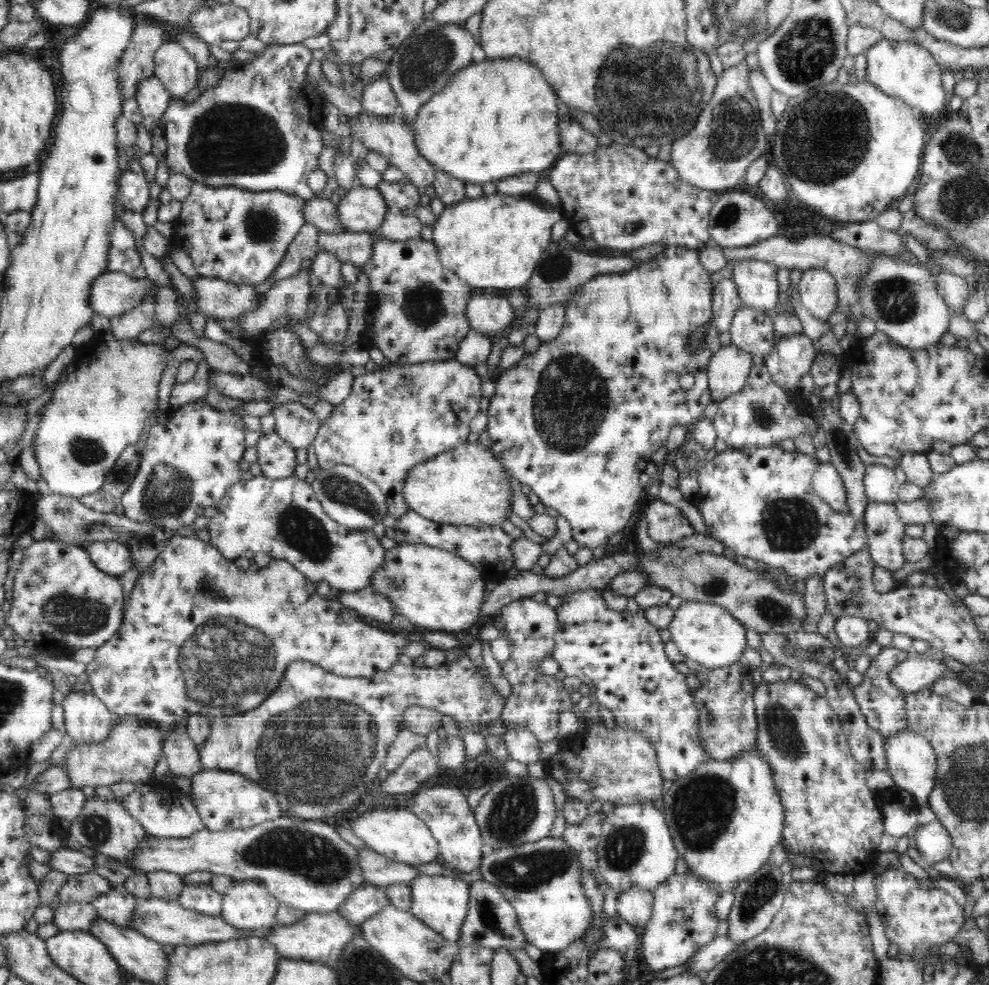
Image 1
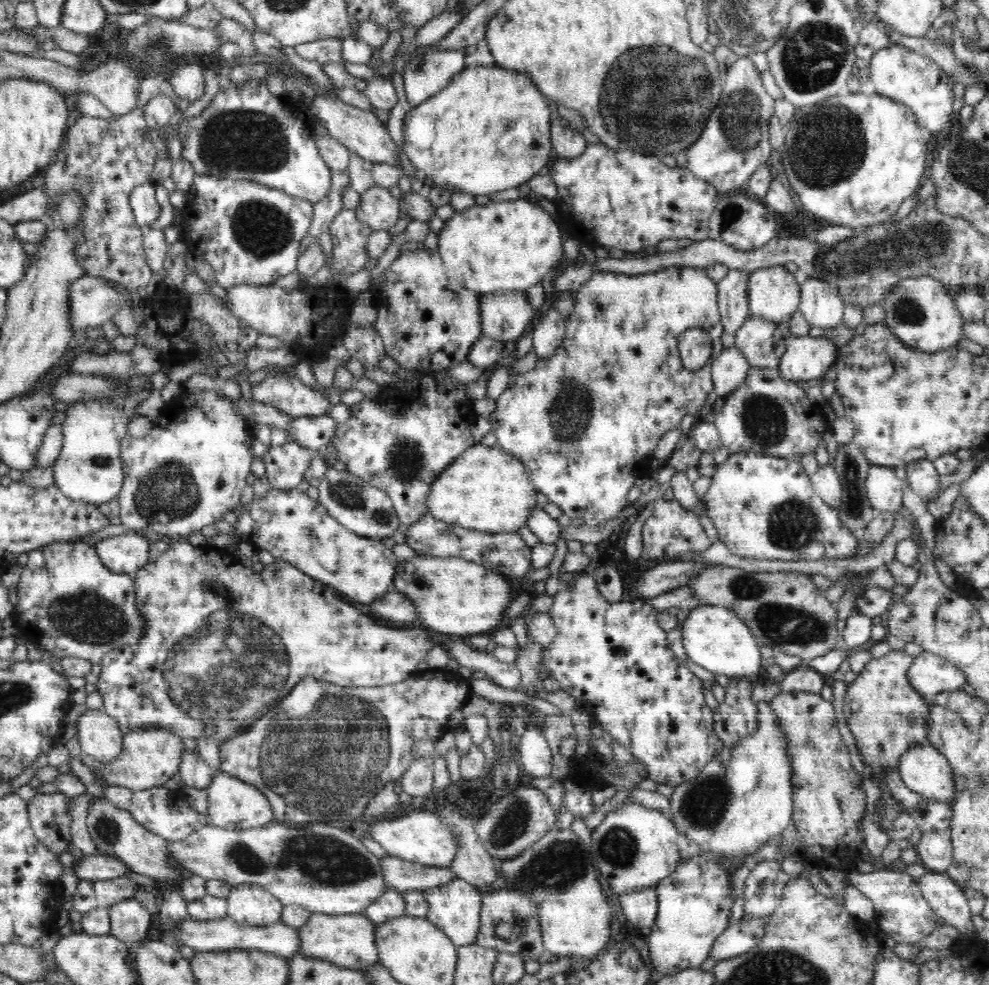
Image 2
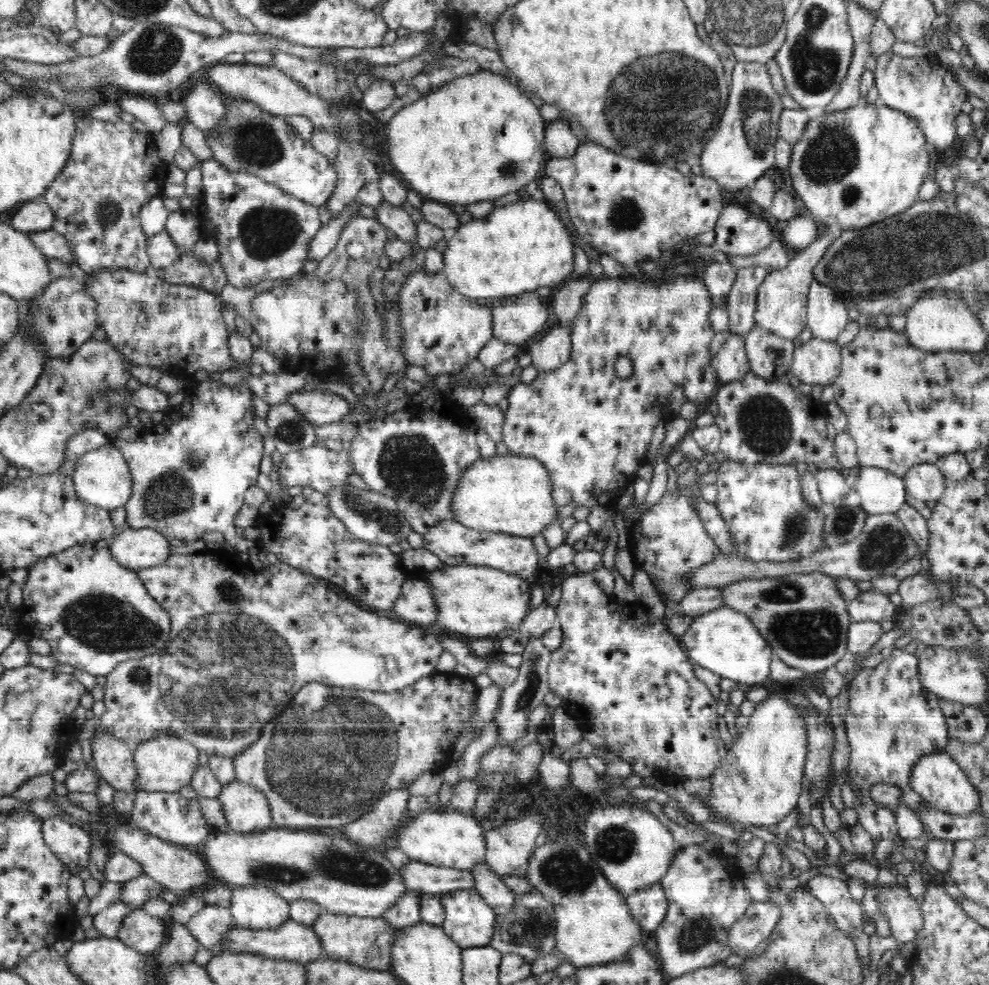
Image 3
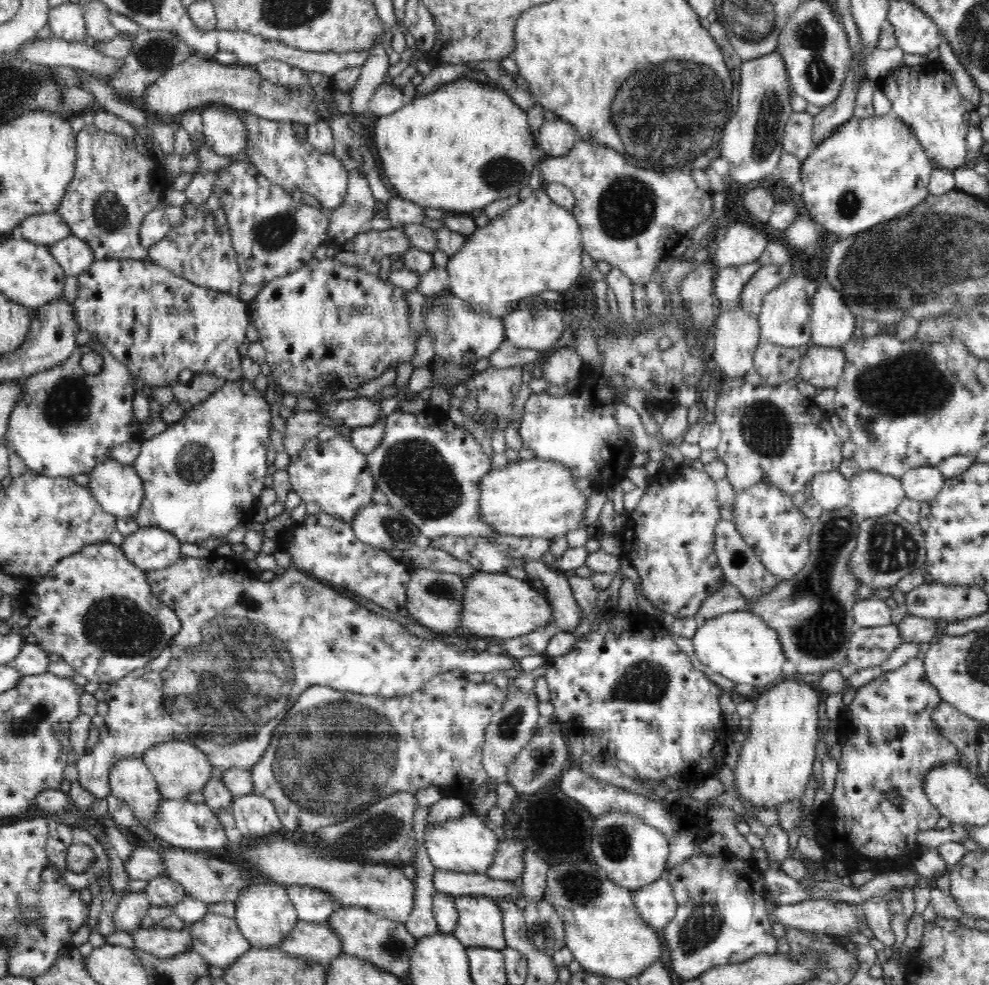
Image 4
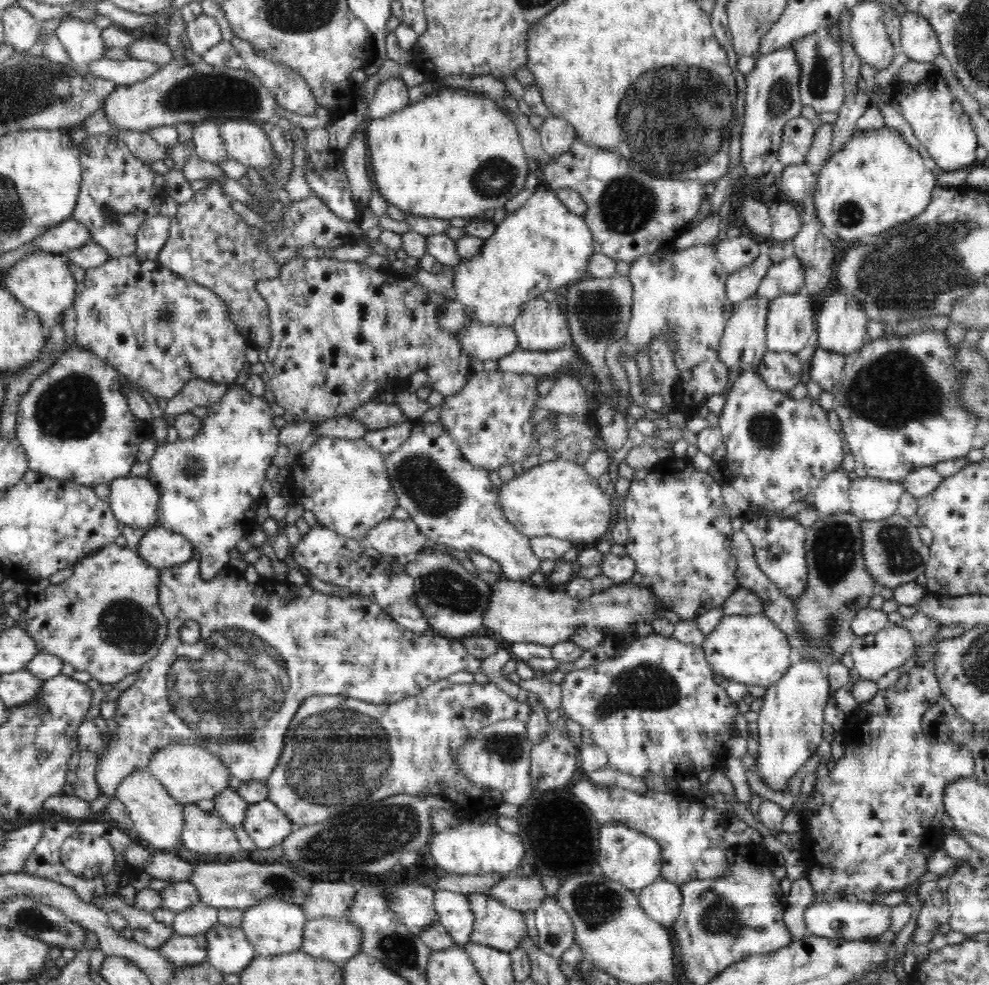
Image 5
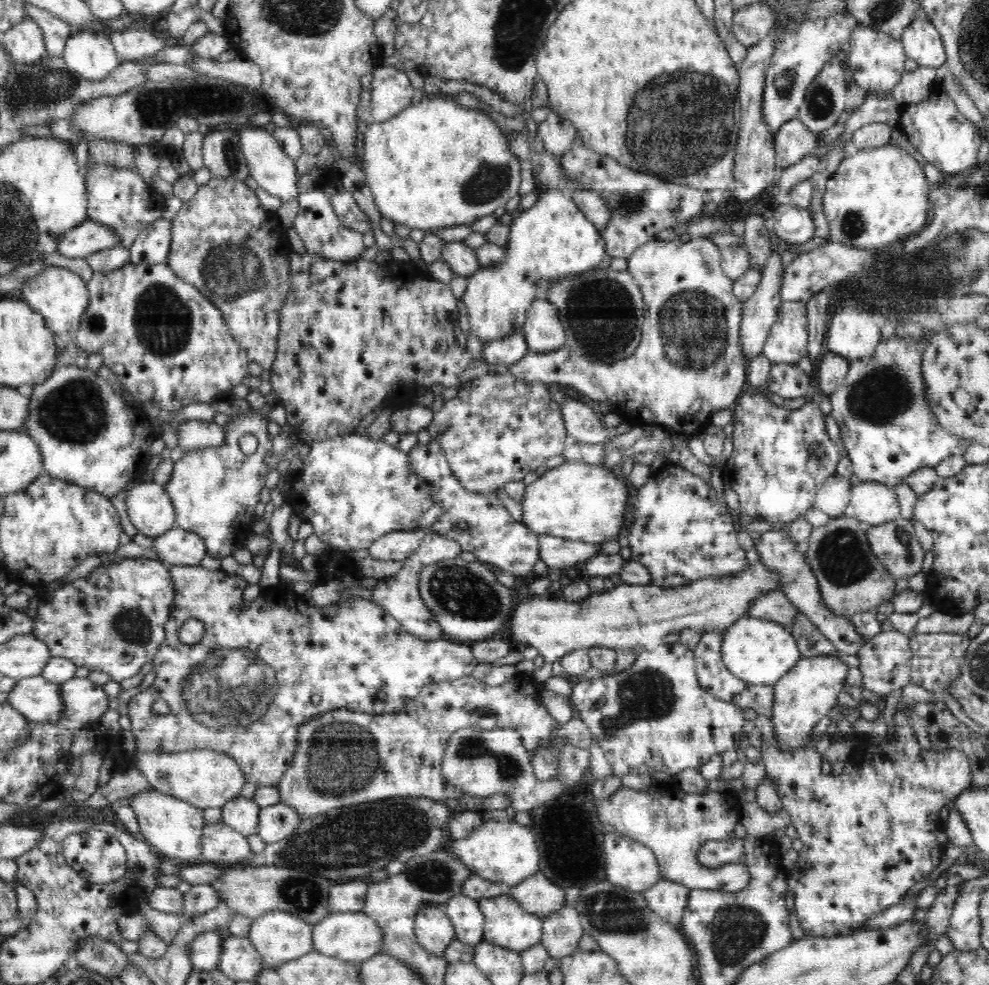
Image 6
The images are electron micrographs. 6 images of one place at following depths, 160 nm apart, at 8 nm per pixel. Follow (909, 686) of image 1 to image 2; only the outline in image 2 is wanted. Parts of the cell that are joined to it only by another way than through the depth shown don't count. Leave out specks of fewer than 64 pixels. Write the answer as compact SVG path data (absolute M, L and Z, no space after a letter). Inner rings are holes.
M928 651L914 658L908 667L907 679L914 689L927 697L963 690L967 682L964 672L957 665L948 664L945 658Z

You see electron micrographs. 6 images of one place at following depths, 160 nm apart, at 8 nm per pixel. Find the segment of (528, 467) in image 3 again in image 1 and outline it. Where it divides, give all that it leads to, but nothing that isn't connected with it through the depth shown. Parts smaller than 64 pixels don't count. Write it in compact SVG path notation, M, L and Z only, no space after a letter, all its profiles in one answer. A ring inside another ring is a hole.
M466 442L412 467L404 482L404 501L413 512L438 523L496 526L512 515L508 514L512 511L512 478L490 449Z

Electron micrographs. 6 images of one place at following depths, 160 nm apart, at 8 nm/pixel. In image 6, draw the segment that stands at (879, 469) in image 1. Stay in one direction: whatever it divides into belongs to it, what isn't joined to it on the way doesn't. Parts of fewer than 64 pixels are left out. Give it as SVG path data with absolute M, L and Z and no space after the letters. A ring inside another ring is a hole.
M861 482L851 488L851 500L844 516L856 518L869 526L898 520L901 515L896 492L882 483Z

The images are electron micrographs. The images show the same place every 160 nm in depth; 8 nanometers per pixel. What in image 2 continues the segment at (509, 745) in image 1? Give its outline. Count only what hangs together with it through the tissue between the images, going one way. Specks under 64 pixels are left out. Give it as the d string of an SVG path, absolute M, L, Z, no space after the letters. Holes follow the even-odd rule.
M530 725L520 737L516 751L520 754L523 770L528 774L538 778L550 776L553 755L542 730Z

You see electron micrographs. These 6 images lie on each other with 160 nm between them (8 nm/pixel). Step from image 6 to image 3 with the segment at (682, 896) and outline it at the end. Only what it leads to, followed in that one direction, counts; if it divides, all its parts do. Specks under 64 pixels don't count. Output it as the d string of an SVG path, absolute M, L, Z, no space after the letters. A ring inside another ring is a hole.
M658 882L627 895L625 901L642 930L656 930L666 916L669 900Z

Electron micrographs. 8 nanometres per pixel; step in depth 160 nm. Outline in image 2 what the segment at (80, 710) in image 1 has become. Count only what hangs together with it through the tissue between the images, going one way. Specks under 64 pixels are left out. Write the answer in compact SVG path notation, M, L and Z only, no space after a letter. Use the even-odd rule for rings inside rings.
M87 709L77 721L75 738L81 746L81 752L89 754L99 762L114 762L122 750L123 734L114 718L106 714L105 709Z

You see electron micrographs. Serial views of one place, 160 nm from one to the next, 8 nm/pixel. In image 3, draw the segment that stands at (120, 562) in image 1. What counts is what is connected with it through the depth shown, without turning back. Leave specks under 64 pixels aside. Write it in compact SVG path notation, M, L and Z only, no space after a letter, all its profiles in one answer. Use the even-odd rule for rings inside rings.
M126 527L122 533L110 539L110 544L112 558L121 566L135 571L158 566L160 562L164 562L168 556L171 556L168 537L150 528L132 529Z

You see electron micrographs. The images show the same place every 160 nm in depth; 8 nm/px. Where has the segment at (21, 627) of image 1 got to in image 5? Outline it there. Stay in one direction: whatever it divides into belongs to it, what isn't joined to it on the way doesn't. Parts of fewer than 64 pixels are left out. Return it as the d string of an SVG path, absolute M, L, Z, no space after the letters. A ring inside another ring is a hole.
M116 543L108 544L76 562L72 575L66 580L30 596L28 607L22 612L27 632L35 640L40 653L55 654L70 662L76 671L84 670L91 674L92 679L114 685L152 660L168 636L169 623L159 603L159 574L160 569L142 561L136 550Z

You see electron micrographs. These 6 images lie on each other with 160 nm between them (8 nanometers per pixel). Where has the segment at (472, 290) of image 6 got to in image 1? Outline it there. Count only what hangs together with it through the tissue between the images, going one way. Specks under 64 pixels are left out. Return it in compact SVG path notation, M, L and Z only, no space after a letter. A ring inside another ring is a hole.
M496 193L482 197L465 198L445 205L443 212L433 224L433 241L442 264L457 274L457 278L472 288L523 288L532 276L542 253L549 249L550 230L555 222L564 217L560 206L545 210L523 196Z

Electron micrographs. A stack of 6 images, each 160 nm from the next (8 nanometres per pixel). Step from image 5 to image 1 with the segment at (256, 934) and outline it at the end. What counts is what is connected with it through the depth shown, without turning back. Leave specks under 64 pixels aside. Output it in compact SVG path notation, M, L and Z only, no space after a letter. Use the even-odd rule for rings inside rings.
M236 880L223 894L222 904L223 919L242 930L274 927L280 905L263 884Z

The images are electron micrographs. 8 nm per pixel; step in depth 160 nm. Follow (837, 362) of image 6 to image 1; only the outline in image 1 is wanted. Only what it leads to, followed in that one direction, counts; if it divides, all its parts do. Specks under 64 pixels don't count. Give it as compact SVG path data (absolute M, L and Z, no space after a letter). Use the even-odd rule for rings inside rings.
M789 334L777 340L762 361L772 380L783 386L787 394L798 397L798 382L809 372L817 352L818 346L808 336Z

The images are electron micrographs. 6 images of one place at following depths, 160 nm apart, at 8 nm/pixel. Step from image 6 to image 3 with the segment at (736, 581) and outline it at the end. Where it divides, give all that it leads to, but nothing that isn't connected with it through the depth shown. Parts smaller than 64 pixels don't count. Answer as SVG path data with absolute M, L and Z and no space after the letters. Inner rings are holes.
M445 566L434 570L406 572L406 579L415 578L429 582L436 603L436 626L446 632L460 632L466 639L492 637L505 629L516 629L528 616L531 587L525 579L507 574L503 570L488 566Z

